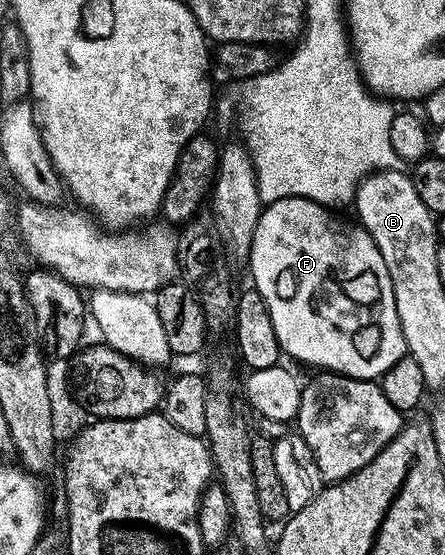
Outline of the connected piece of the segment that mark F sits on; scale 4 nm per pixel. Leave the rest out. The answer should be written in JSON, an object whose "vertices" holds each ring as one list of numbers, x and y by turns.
{"vertices":[[303,197,279,199,266,204,261,211,261,218,255,227,255,235,251,243,247,270,253,276,252,288,263,295,263,303,267,303,267,311,271,311,271,323,275,323,275,339,281,344,282,354,286,358,294,357,305,365,314,365,314,370,342,373,345,377,354,377,360,381,380,379,399,358,406,356,405,340,399,327,399,315,395,311,395,291,391,287,391,275,387,275,387,263,383,263,383,255,379,255,379,247,375,247,375,239,371,239,368,231,359,223,348,225,340,221,326,206]]}

